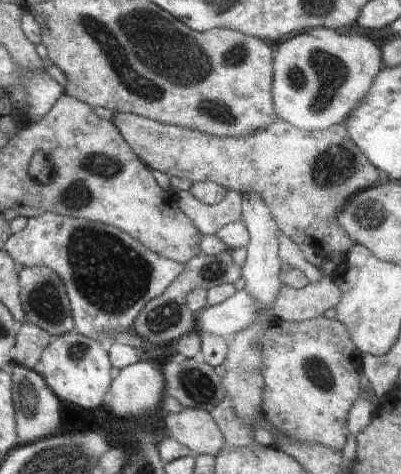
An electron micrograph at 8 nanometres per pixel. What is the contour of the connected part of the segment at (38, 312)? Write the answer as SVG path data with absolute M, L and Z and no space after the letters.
M38 265L18 269L20 300L28 322L45 330L52 338L75 331L71 304L62 279L48 267Z

